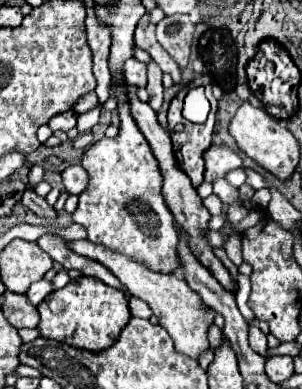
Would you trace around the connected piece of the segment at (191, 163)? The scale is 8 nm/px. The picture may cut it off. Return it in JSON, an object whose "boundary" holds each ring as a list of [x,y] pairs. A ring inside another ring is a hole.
{"boundary":[[[208,74],[192,80],[186,88],[182,88],[182,92],[172,100],[170,104],[170,110],[168,110],[168,122],[170,122],[170,138],[172,138],[172,146],[174,146],[174,158],[180,166],[182,172],[186,172],[186,176],[192,180],[192,186],[198,188],[202,182],[204,182],[204,152],[210,148],[212,144],[212,134],[214,134],[214,116],[216,116],[216,98],[212,96],[212,80]],[[196,86],[208,86],[208,100],[212,104],[212,110],[210,110],[210,116],[204,124],[194,124],[194,122],[188,122],[184,116],[182,116],[182,100],[186,96],[186,92],[190,88],[196,88]]]}

